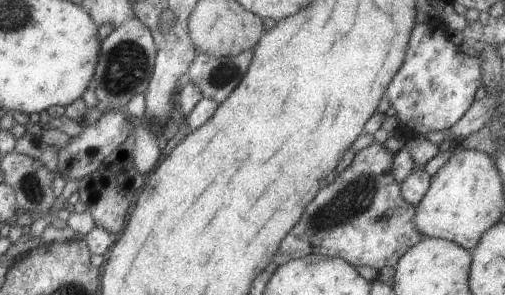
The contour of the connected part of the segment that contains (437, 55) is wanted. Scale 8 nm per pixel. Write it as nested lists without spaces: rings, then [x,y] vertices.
[[[430,19],[429,22],[416,24],[410,32],[404,61],[386,86],[384,95],[395,109],[395,116],[400,123],[400,129],[408,135],[414,131],[420,136],[427,131],[445,131],[454,125],[464,112],[472,105],[474,91],[481,85],[482,56],[468,56],[459,46],[452,44],[449,35],[452,33],[440,19]]]

